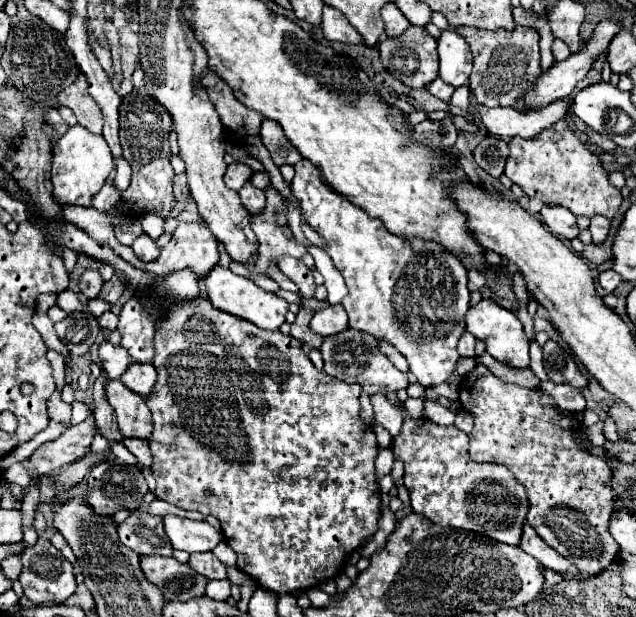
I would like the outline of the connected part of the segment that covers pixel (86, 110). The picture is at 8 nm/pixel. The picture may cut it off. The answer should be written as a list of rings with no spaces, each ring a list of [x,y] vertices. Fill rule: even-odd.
[[[78,72],[76,82],[72,86],[64,88],[58,94],[58,102],[62,106],[68,106],[76,114],[80,126],[88,128],[94,134],[100,134],[102,132],[102,124],[104,124],[102,122],[102,112],[100,112],[96,100],[90,96],[88,88],[90,88],[90,82],[88,82],[86,74]]]

